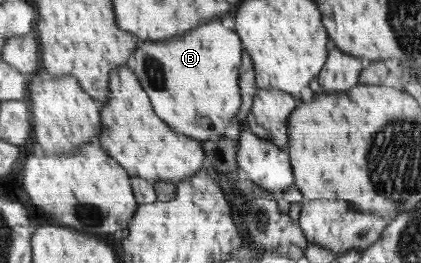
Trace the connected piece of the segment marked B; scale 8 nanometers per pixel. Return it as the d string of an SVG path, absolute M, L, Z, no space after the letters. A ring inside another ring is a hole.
M211 21L185 37L161 42L141 40L129 65L135 63L135 74L152 99L157 115L177 133L203 142L229 137L227 131L244 107L239 81L245 56L240 35L221 21Z

